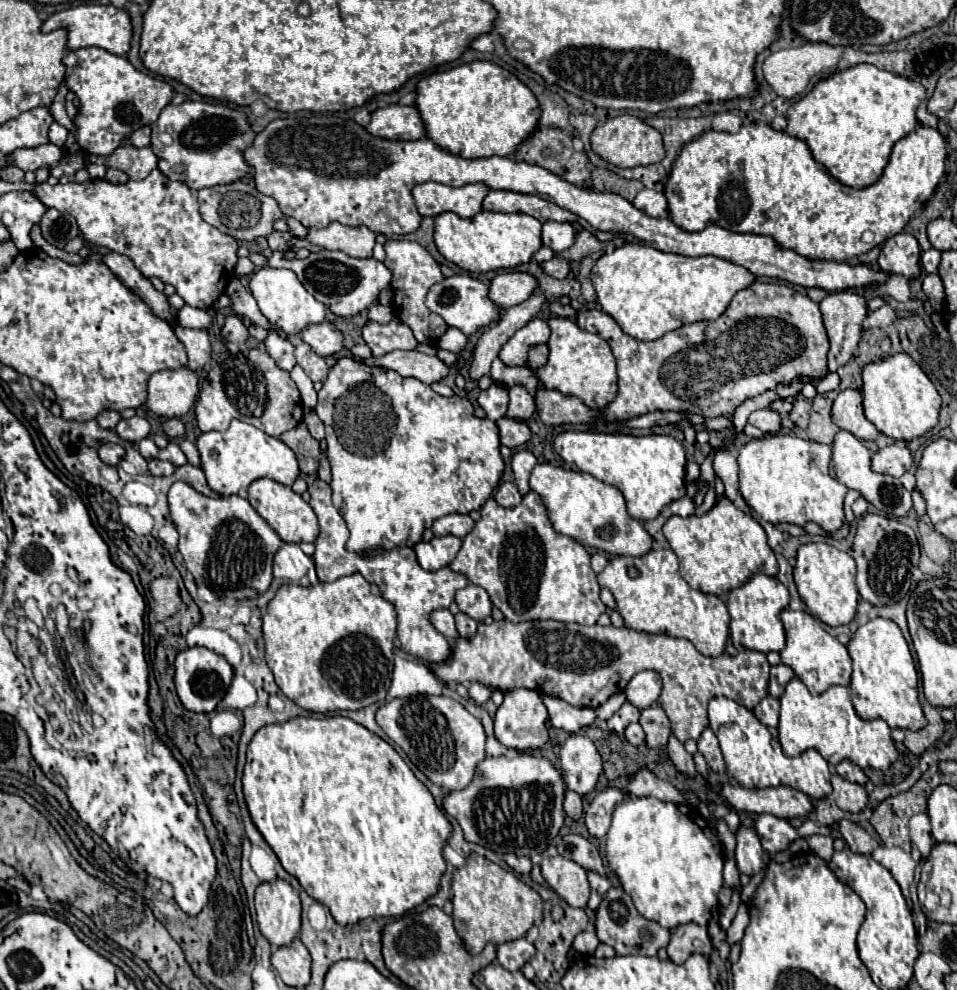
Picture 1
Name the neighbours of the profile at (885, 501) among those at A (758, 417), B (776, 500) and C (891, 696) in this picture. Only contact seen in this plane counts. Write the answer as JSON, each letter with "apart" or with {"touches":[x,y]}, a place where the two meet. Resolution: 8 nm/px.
{"A":"apart","B":{"touches":[831,471]},"C":"apart"}

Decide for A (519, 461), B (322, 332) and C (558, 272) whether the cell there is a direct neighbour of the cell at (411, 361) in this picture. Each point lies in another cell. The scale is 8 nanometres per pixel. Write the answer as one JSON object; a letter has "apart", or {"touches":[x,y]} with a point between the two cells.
{"A":"apart","B":"apart","C":"apart"}

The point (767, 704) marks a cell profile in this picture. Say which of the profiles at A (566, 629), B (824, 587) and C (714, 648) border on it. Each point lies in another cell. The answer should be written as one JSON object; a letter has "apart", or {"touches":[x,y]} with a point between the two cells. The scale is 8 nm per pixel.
{"A":{"touches":[763,698]},"B":"apart","C":"apart"}

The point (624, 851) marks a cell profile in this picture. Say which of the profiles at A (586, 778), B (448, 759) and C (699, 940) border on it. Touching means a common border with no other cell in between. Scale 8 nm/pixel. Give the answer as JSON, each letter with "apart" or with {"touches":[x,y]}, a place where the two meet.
{"A":"apart","B":"apart","C":{"touches":[690,922]}}

